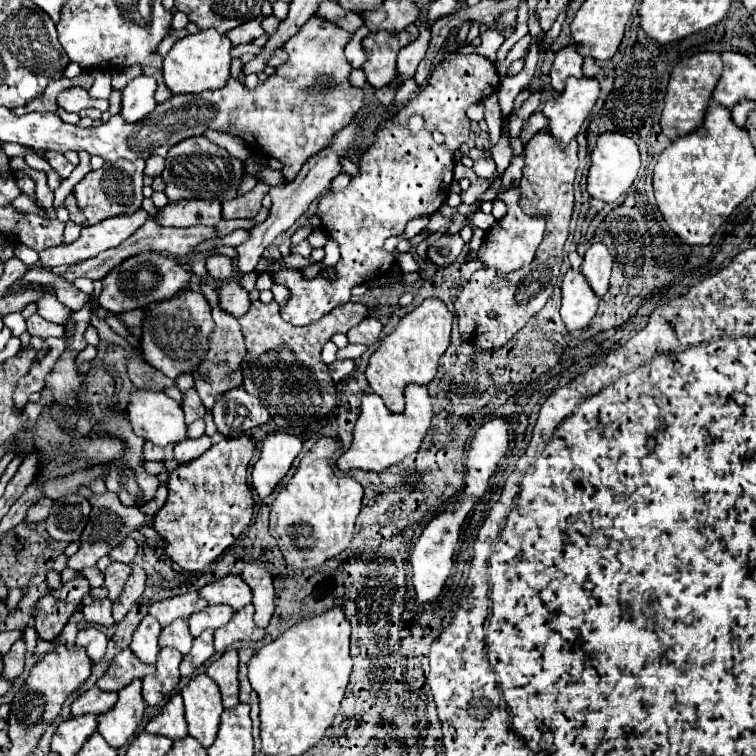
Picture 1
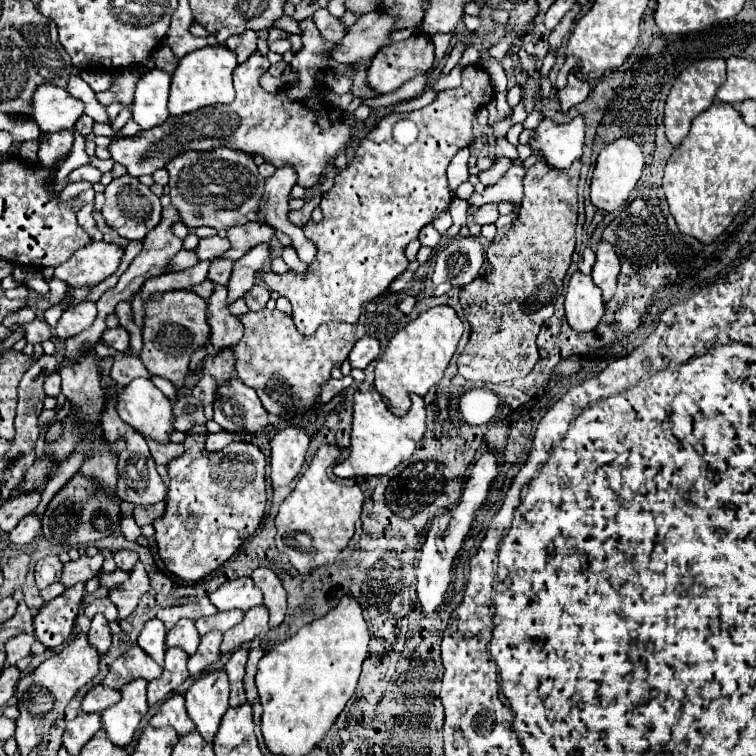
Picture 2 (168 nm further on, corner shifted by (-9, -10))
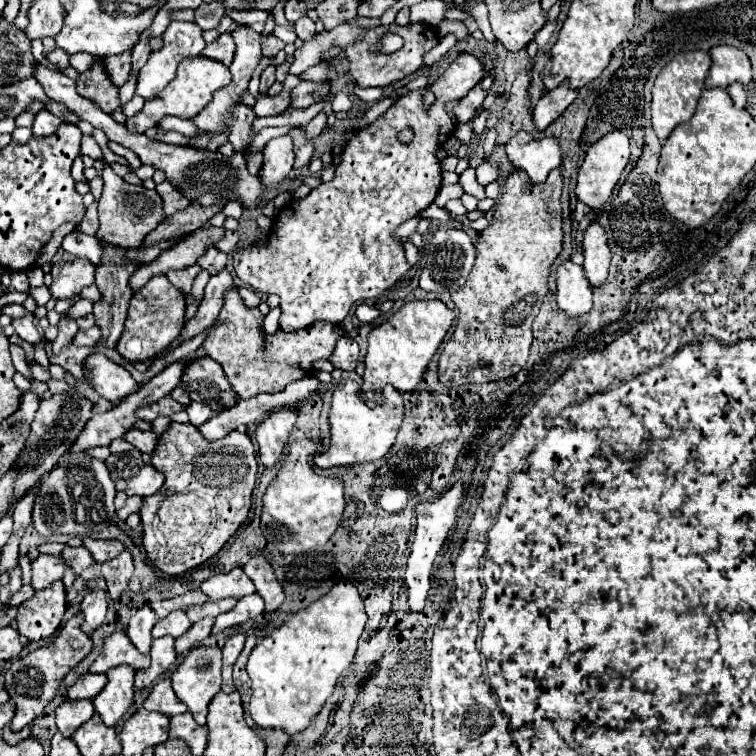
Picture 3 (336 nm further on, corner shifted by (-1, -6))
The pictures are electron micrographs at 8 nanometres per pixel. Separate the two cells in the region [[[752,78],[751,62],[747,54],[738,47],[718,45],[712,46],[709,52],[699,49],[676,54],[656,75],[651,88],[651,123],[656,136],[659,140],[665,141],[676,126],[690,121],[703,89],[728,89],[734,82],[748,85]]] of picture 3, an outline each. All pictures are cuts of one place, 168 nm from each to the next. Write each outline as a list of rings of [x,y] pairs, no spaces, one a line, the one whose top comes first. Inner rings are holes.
[[[731,45],[712,46],[709,50],[712,65],[704,80],[705,89],[728,89],[730,84],[751,83],[753,78],[751,62],[741,48]]]
[[[705,50],[685,51],[672,57],[668,64],[660,70],[651,91],[650,110],[652,113],[652,128],[659,140],[667,140],[676,126],[690,121],[696,111],[700,95],[705,89],[704,80],[712,65],[709,52]]]

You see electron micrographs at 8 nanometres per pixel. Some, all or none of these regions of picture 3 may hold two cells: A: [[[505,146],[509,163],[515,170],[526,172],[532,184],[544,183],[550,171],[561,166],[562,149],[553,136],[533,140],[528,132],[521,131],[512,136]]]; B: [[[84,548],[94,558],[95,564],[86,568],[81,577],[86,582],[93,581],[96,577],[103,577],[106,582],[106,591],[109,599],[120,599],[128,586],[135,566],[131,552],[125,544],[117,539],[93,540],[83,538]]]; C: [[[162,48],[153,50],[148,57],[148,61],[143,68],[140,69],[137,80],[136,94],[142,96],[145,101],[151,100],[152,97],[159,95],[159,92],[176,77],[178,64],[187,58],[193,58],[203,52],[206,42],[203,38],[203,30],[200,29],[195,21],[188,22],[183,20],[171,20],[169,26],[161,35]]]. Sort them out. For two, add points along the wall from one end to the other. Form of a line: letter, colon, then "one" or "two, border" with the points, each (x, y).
A: one
B: two, border (125, 549), (111, 559), (95, 563)
C: one

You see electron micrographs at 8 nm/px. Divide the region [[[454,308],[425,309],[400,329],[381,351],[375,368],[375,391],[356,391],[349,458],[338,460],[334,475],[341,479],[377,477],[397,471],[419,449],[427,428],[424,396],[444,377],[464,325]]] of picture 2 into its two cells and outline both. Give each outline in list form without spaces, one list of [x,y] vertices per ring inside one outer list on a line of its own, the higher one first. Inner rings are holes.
[[[448,305],[425,309],[405,328],[396,332],[381,351],[376,362],[373,386],[394,416],[405,416],[411,408],[410,395],[426,396],[444,377],[464,332],[462,320],[456,313]]]
[[[356,391],[353,398],[354,419],[349,458],[338,460],[334,475],[341,479],[377,477],[397,471],[419,449],[427,428],[426,401],[418,395],[410,395],[411,408],[402,417],[394,416],[377,391]]]

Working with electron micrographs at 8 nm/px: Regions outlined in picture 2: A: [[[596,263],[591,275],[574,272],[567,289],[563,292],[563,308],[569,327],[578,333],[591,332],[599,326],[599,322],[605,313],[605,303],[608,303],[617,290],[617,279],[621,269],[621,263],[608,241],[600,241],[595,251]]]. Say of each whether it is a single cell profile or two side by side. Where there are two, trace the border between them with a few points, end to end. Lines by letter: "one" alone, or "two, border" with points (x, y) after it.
A: two, border (591, 275), (593, 283), (602, 293), (602, 299), (605, 302)

